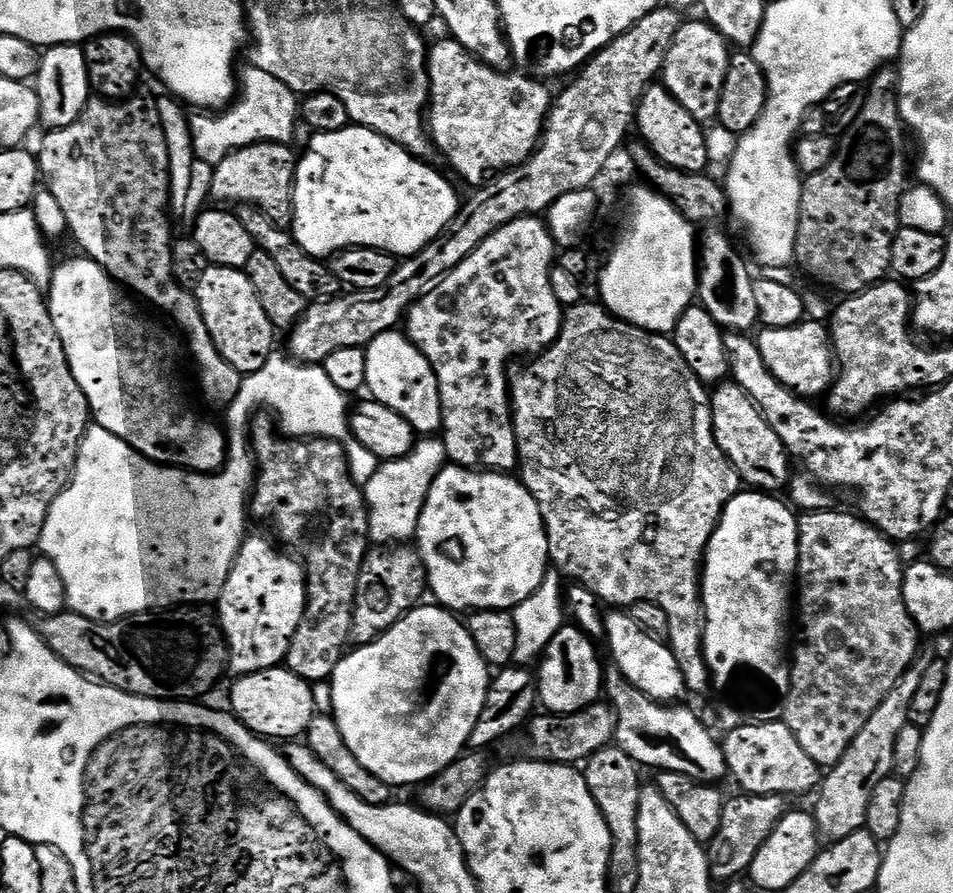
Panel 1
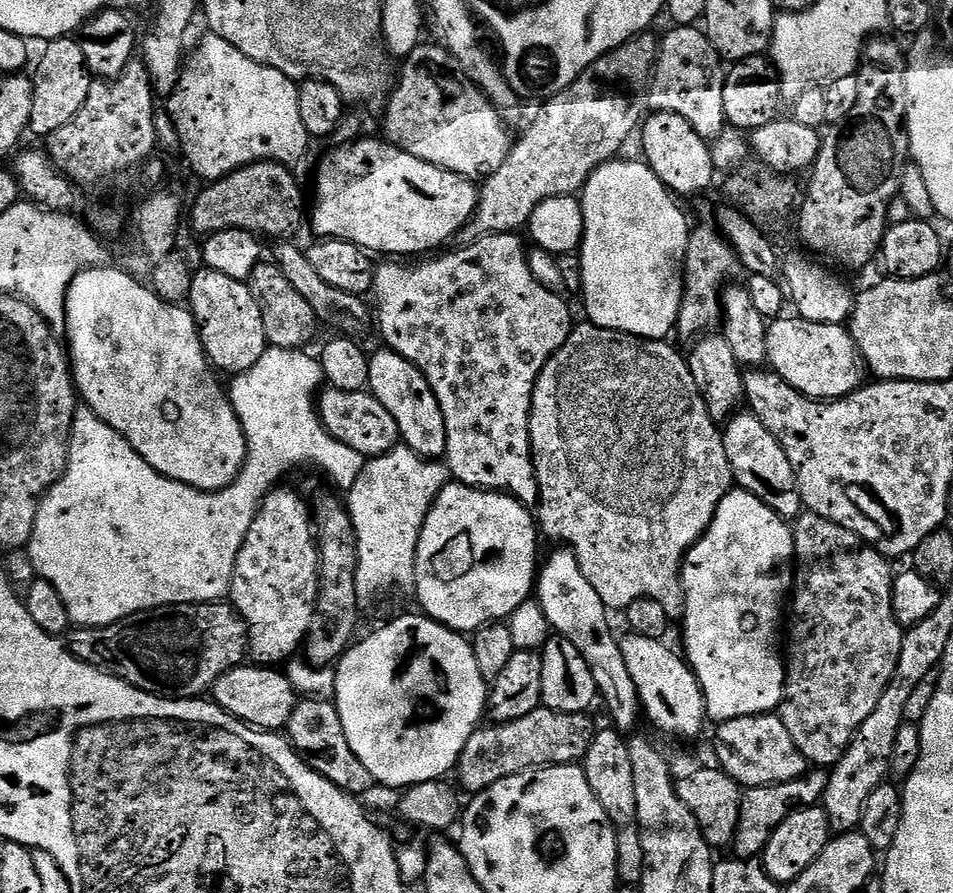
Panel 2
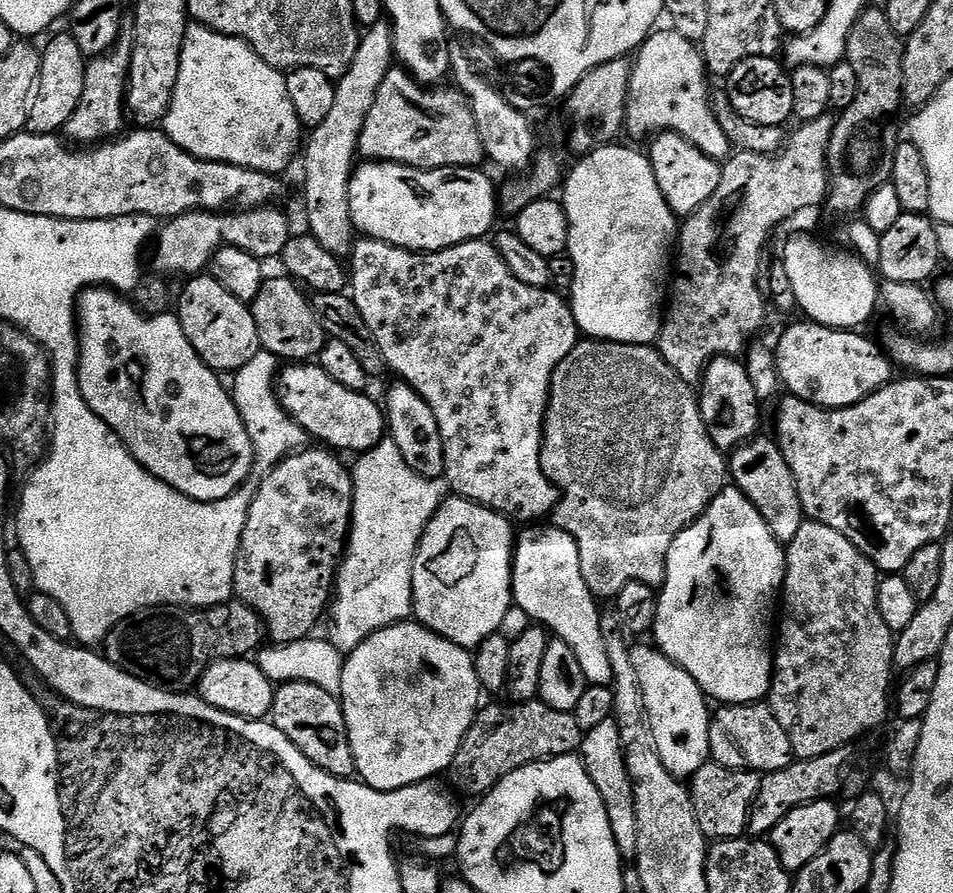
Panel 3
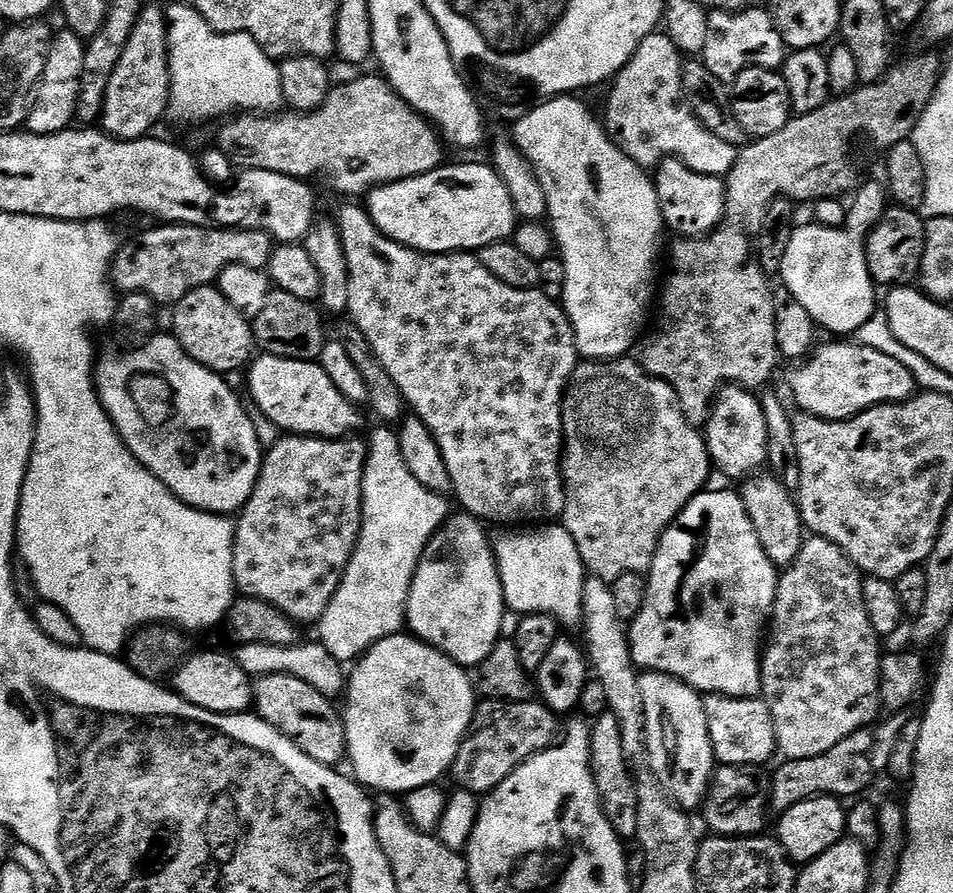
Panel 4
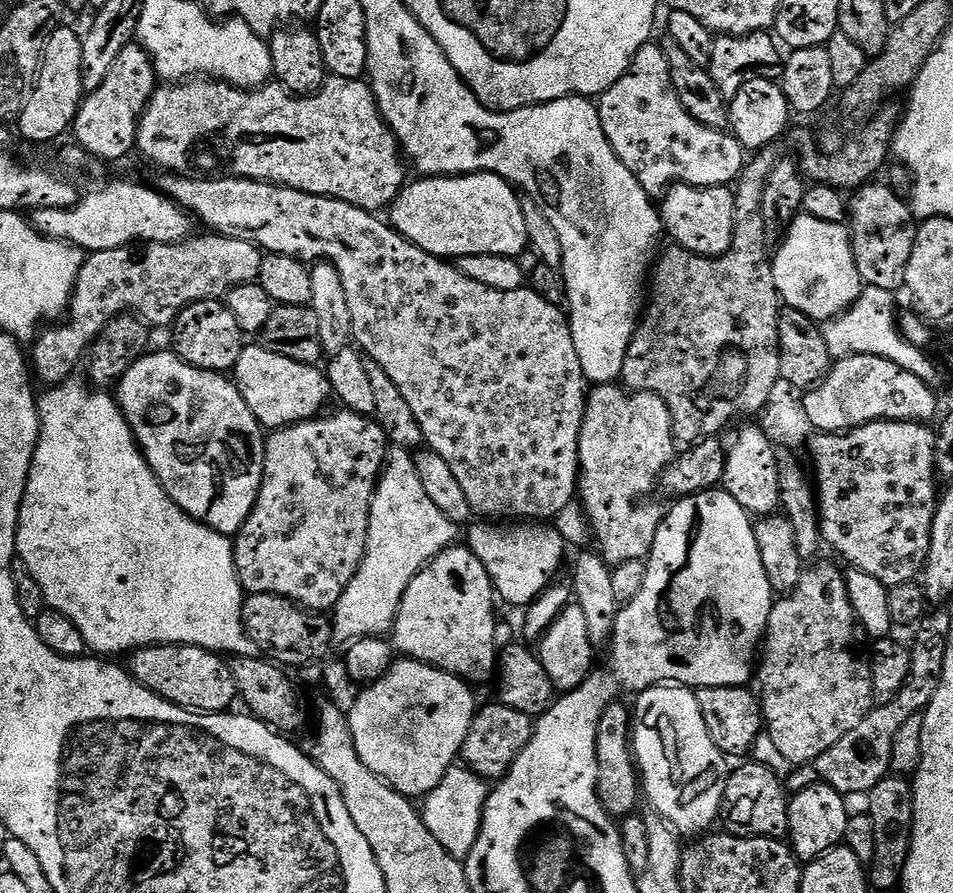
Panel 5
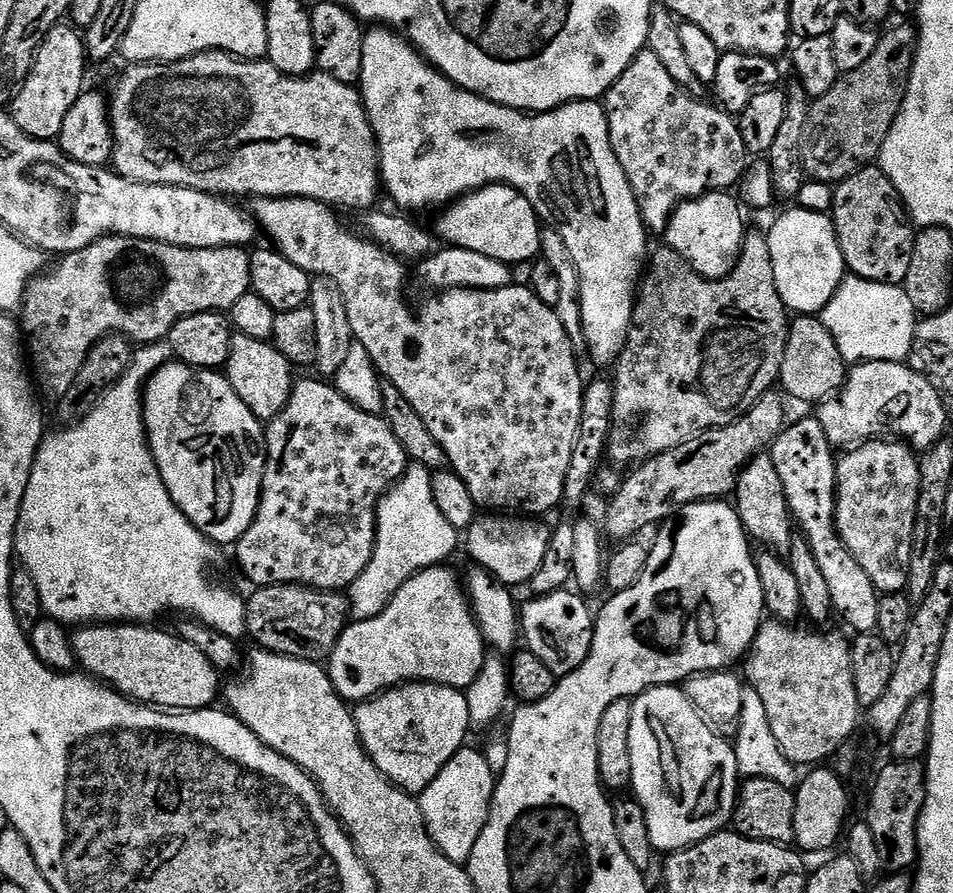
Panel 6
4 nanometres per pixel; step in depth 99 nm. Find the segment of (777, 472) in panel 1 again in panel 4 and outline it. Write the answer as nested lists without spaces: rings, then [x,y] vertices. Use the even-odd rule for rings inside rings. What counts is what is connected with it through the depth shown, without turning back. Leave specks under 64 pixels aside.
[[[753,474],[739,485],[738,491],[746,514],[754,526],[754,534],[758,534],[762,550],[766,550],[766,558],[770,558],[777,570],[789,568],[794,558],[798,558],[798,550],[802,550],[806,539],[804,519],[800,516],[800,506],[793,489],[782,486],[782,482],[778,482],[774,475]]]

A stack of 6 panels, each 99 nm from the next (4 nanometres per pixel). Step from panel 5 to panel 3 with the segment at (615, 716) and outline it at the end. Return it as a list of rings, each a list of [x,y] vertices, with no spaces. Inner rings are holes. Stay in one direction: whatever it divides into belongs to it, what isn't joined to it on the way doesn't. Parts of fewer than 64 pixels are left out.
[[[615,719],[600,720],[592,729],[587,729],[583,733],[578,755],[586,774],[590,774],[590,782],[594,782],[598,794],[602,794],[602,806],[606,806],[610,830],[614,830],[614,842],[618,842],[621,857],[628,862],[635,861],[638,850],[638,814],[634,806],[634,786],[626,770],[622,734],[618,734]]]

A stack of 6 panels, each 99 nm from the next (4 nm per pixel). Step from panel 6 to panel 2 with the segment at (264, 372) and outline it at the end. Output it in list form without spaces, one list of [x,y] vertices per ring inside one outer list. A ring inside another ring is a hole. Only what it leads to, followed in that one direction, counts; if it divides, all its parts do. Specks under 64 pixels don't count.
[[[331,386],[325,387],[318,396],[318,411],[324,429],[331,436],[366,458],[386,454],[401,443],[398,422],[390,418],[390,410],[386,410],[386,406],[382,406],[382,402],[367,390],[343,392]]]

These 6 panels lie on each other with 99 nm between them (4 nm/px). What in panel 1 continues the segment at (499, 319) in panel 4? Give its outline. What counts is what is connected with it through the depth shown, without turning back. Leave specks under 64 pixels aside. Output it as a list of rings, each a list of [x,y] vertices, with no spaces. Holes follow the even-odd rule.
[[[523,216],[520,220],[510,222],[499,228],[494,234],[490,234],[490,238],[486,238],[486,242],[482,242],[482,246],[478,246],[478,250],[474,250],[474,254],[470,254],[470,258],[466,258],[466,262],[454,266],[454,270],[450,270],[450,274],[442,277],[434,286],[434,290],[430,290],[430,294],[414,301],[412,307],[408,309],[406,335],[422,350],[422,354],[428,359],[430,366],[434,366],[434,374],[438,378],[438,390],[442,402],[442,439],[448,451],[448,459],[453,465],[505,474],[512,474],[517,471],[520,455],[516,449],[516,431],[512,425],[512,398],[508,363],[515,356],[528,356],[524,358],[539,356],[560,336],[560,327],[564,324],[565,309],[558,302],[558,298],[554,298],[554,290],[552,289],[552,270],[557,260],[558,247],[552,239],[547,223],[536,216]]]

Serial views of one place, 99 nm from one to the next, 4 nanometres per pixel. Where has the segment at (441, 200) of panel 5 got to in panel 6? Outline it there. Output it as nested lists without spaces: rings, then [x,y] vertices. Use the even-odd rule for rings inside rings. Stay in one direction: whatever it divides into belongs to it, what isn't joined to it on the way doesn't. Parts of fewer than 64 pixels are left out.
[[[508,184],[478,188],[447,205],[440,214],[434,232],[439,239],[440,236],[444,239],[445,245],[475,250],[477,254],[498,258],[498,262],[506,262],[509,266],[535,261],[540,256],[542,221],[528,199]]]

